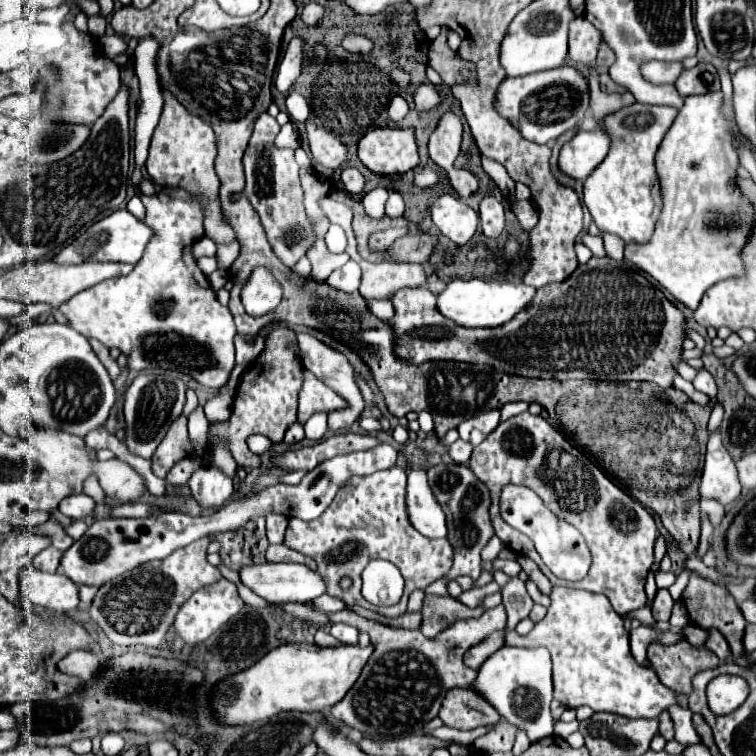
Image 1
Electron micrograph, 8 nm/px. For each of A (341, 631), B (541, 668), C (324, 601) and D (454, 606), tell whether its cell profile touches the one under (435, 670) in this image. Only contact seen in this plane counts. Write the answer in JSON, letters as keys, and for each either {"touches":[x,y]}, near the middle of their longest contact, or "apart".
{"A":{"touches":[348,624]},"B":{"touches":[474,679]},"C":{"touches":[337,610]},"D":{"touches":[449,626]}}

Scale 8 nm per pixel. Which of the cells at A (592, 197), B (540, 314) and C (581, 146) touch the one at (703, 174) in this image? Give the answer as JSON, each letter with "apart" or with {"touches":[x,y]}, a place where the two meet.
{"A":{"touches":[657,185]},"B":{"touches":[634,266]},"C":"apart"}

